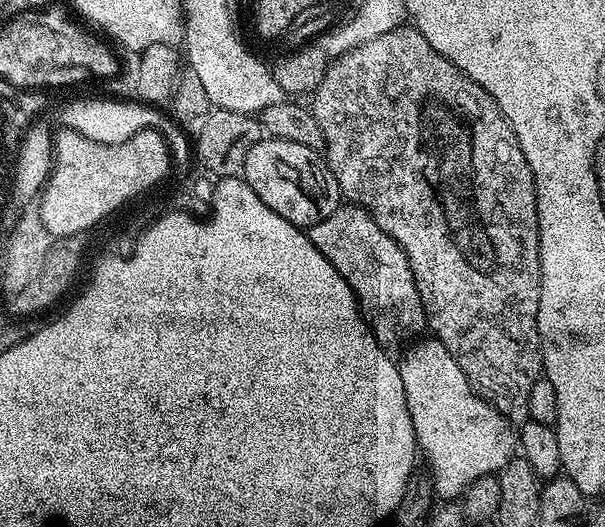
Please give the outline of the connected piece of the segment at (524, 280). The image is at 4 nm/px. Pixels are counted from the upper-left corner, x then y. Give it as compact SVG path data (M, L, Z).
M403 27L398 32L393 32L388 37L378 37L370 44L361 43L360 46L353 46L355 53L345 57L343 61L336 65L335 69L327 76L327 81L320 83L320 92L318 97L318 114L315 116L317 123L323 132L323 144L325 146L325 165L330 169L335 177L335 181L339 185L340 194L350 204L360 205L370 213L371 218L377 223L377 227L381 227L385 231L385 235L393 238L397 244L405 251L405 255L409 259L409 267L413 271L413 279L417 283L417 291L421 297L423 309L427 312L427 329L432 333L434 340L439 341L445 347L445 351L449 351L449 355L453 355L453 359L457 359L457 367L461 367L461 371L465 371L465 375L469 379L469 383L474 387L475 392L479 394L483 400L488 401L492 407L498 409L504 415L511 415L514 409L519 409L531 397L531 392L535 389L535 384L541 381L543 373L543 350L539 344L539 328L537 327L537 303L539 302L539 220L537 219L537 203L535 202L535 177L531 173L529 163L525 159L525 155L519 146L517 135L513 131L513 127L505 119L505 115L497 107L497 103L490 97L485 90L477 83L473 83L473 79L469 79L463 72L453 63L449 63L449 59L445 59L445 55L441 55L437 51L433 51L433 47L429 47L429 43L425 39L425 35L421 35L419 30L414 27Z

